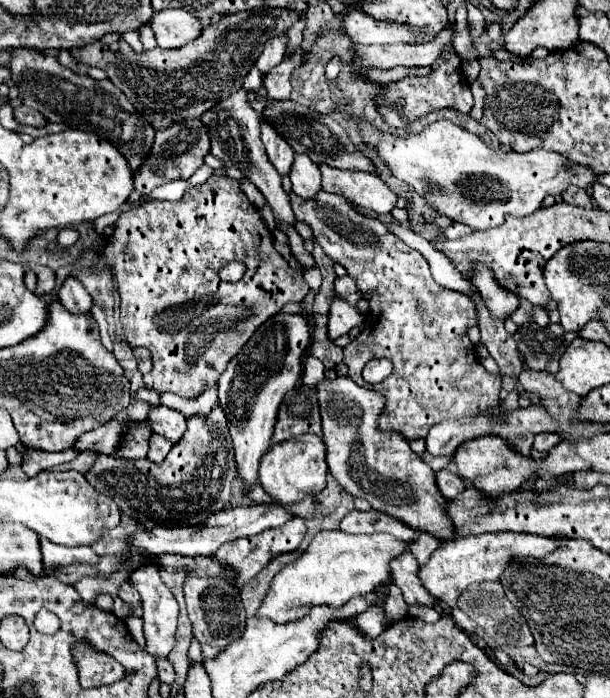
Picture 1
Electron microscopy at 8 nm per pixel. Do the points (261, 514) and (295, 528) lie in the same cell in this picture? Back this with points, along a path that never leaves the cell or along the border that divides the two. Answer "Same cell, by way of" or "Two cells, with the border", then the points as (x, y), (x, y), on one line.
Two cells, with the border (214, 557), (215, 552), (225, 542), (254, 536), (269, 528), (280, 528), (285, 525), (285, 522), (294, 517)

